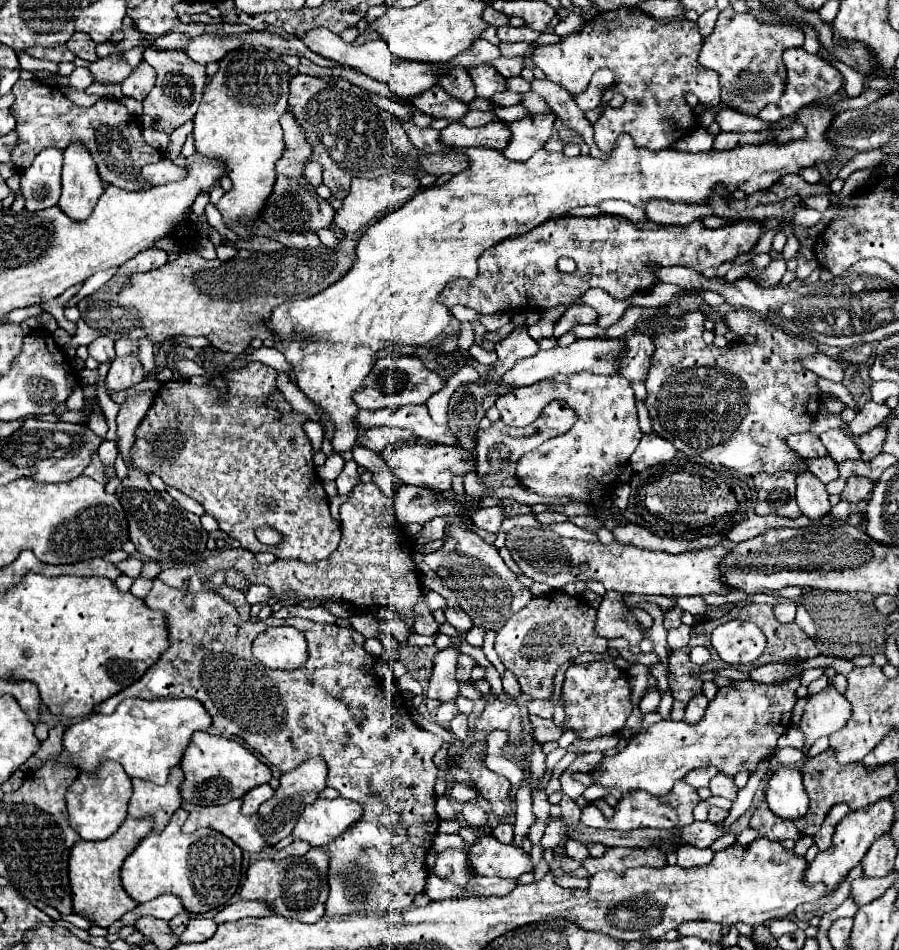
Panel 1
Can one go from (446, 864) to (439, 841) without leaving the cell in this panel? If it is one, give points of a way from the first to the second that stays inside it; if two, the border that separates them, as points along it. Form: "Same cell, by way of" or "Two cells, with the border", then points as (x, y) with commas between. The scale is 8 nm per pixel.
Two cells, with the border (439, 852), (447, 849), (461, 848), (463, 850), (463, 853), (466, 856), (468, 856)

